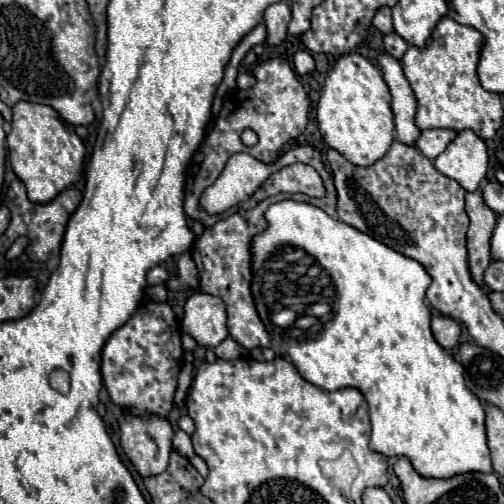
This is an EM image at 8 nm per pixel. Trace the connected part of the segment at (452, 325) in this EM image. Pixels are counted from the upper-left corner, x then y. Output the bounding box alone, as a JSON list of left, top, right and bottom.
[431,314,461,350]

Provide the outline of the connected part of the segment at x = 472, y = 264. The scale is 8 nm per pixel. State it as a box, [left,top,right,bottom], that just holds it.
[465,192,497,286]

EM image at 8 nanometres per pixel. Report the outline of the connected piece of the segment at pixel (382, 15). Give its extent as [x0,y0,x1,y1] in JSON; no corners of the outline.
[373,6,393,34]

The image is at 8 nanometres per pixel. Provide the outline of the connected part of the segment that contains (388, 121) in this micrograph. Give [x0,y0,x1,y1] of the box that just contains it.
[317,54,393,166]

